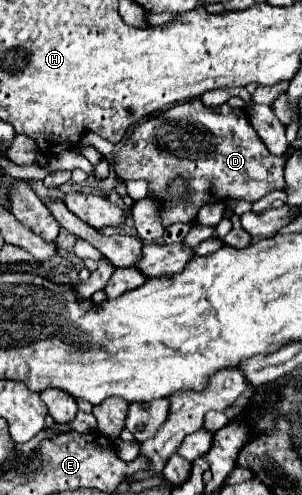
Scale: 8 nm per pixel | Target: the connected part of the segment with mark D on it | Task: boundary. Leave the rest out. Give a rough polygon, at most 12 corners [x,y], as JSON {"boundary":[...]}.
{"boundary":[[174,105],[136,125],[118,177],[168,197],[164,227],[230,197],[284,189],[268,151],[242,109]]}

